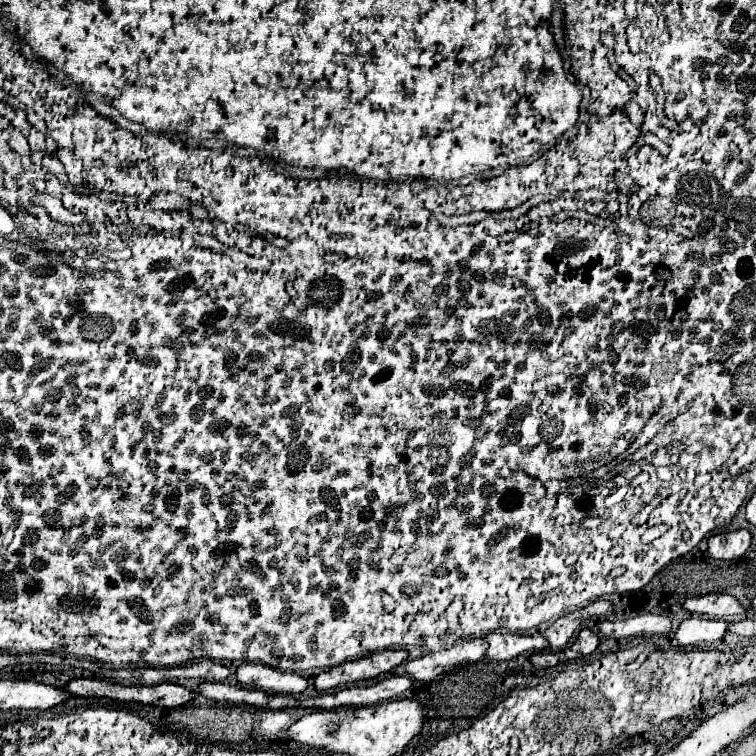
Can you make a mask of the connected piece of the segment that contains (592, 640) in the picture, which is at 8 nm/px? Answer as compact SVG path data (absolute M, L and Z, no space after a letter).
M584 628L584 630L580 632L578 640L566 650L566 656L568 656L568 658L576 658L576 656L590 654L596 646L598 646L598 636L592 634L588 628Z

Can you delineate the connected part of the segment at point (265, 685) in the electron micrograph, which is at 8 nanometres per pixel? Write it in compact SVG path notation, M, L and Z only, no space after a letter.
M242 664L236 670L236 678L246 688L256 688L272 694L300 694L308 688L308 680L300 674L270 668L266 664Z

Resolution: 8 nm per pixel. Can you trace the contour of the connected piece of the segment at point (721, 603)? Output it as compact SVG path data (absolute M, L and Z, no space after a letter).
M704 594L686 600L684 608L692 614L722 618L726 614L746 614L746 608L730 594Z

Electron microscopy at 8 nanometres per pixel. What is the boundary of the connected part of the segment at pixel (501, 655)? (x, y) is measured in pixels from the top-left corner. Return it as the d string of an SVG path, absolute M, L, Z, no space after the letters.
M492 632L486 636L490 648L486 656L494 660L510 660L516 658L522 652L534 650L546 650L550 644L542 634L532 634L532 636L522 636L522 634L504 634L504 632Z

